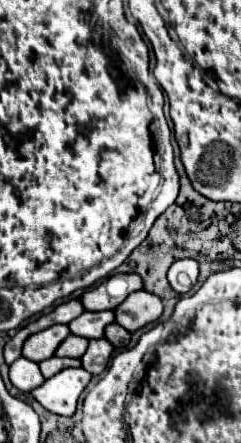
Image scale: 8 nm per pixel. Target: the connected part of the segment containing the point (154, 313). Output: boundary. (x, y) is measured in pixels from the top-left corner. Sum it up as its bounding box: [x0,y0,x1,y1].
[116,291,164,333]

